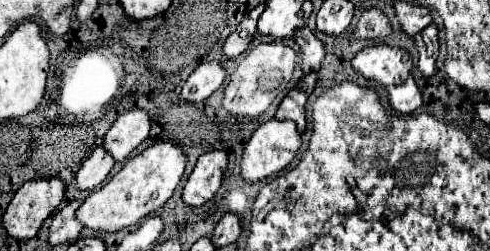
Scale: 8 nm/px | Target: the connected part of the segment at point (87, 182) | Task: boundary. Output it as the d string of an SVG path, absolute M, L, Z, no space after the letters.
M97 147L91 157L85 159L85 163L81 165L79 173L77 173L77 187L81 191L91 191L95 187L99 187L111 173L115 165L115 159L111 157L111 153L107 153L107 149Z

